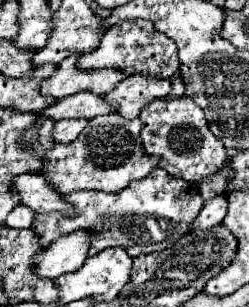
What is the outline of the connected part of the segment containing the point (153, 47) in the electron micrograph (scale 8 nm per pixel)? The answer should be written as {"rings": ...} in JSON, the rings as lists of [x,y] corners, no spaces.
{"rings":[[[135,20],[135,22],[121,22],[115,24],[115,28],[109,28],[97,50],[91,54],[83,54],[77,60],[79,70],[99,70],[99,68],[115,68],[121,70],[125,76],[141,74],[141,76],[157,76],[157,78],[169,78],[175,72],[179,72],[179,60],[177,60],[177,46],[171,38],[163,36],[149,24],[147,20]]]}

